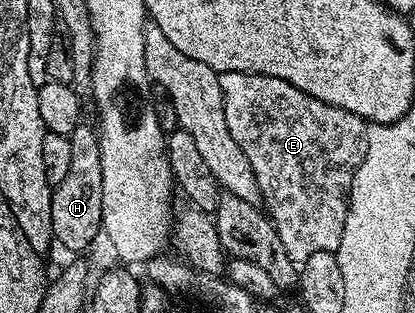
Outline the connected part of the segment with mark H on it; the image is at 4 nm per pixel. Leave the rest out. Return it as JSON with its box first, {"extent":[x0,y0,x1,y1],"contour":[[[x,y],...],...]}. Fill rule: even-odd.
{"extent":[53,121,103,251],"contour":[[[87,121],[80,122],[69,137],[69,173],[61,185],[53,188],[53,233],[55,243],[67,251],[83,251],[95,238],[100,238],[103,225],[103,190],[101,189],[101,145],[99,133]]]}

